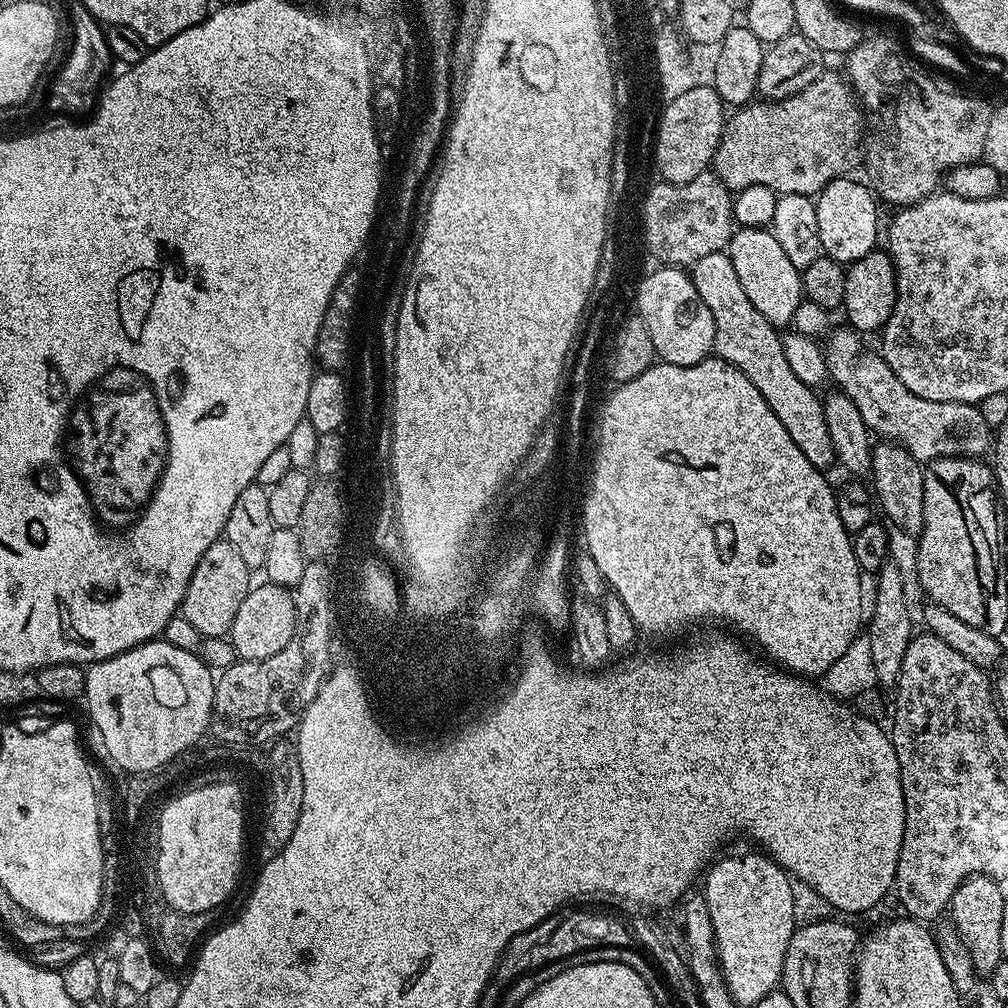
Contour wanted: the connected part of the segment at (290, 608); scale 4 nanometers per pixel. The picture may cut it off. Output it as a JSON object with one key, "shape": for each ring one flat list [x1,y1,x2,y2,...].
{"shape":[[257,583,248,589,246,598,242,598,242,606,238,606,238,614,234,614,232,628,227,634,240,660,270,658,286,647,286,642,290,642,296,633,298,621,295,595,281,584,263,583]]}

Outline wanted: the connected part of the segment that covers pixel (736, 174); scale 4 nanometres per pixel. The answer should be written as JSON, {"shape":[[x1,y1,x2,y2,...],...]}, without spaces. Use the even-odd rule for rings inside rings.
{"shape":[[825,70,820,76,816,77,814,82,810,82,802,90,784,100,774,100,771,102,749,102,743,106,737,107,736,112,727,117,724,132,721,134,721,140,718,142,716,155,713,157,711,167,714,169,716,177,725,184,733,193,741,192,746,186,770,186,770,190,774,190,777,194,785,196,786,194,802,194,803,196,815,197,820,191,832,180,841,179,845,175,844,172,852,164,852,159,857,159,858,153,862,148,862,136,860,140,860,120,862,124,862,109,856,99,855,92,852,91,851,84,843,75,840,76,831,70]]}

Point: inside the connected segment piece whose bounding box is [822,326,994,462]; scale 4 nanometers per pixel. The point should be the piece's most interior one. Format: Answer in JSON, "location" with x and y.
{"location":[928,430]}

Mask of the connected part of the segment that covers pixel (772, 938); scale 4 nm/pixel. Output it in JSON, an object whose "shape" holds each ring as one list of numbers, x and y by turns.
{"shape":[[748,852,745,856,728,856,716,865,713,863,707,869,708,877,707,872,703,877,702,895,706,898,706,906,710,906,710,922,714,922,716,957,720,959,720,969,732,999,740,1006,755,1006,759,1000,766,998,766,994,777,991,786,962,786,950,798,927,798,917,794,914,793,877,771,855,763,855]]}

